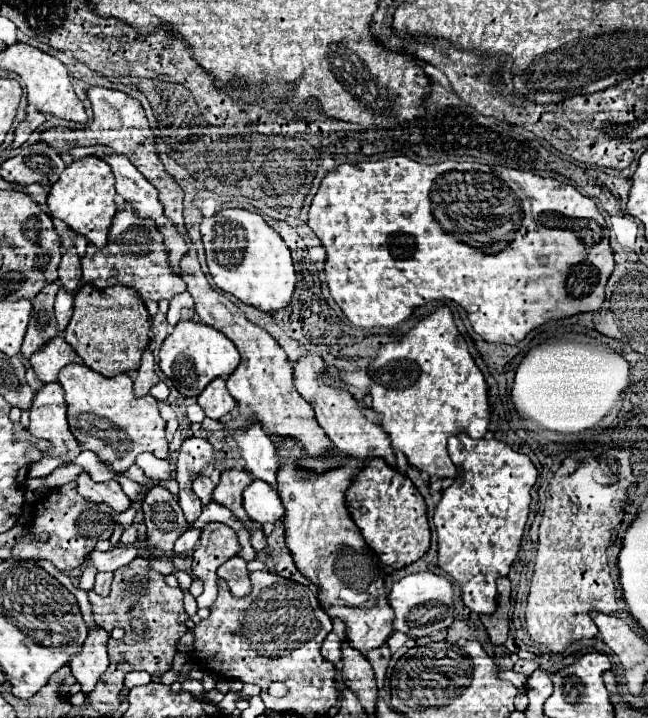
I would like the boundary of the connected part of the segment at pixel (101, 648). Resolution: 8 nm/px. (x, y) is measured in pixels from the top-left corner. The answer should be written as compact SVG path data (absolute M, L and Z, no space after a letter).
M101 627L91 629L81 653L75 655L71 661L71 673L81 685L81 693L85 695L93 691L97 681L109 667L107 639L109 639L109 633L105 629Z

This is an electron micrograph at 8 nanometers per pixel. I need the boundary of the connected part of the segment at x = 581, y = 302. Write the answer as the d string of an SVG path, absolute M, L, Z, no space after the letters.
M391 157L383 161L363 161L355 167L345 163L339 165L335 171L327 173L321 181L317 195L313 197L309 209L309 227L321 239L323 247L327 249L327 263L325 275L331 297L337 301L345 317L357 327L395 327L405 321L415 307L437 299L453 299L459 303L469 317L471 327L475 329L481 339L489 343L505 343L515 345L527 337L529 331L541 327L547 321L573 317L587 311L597 311L605 301L605 285L613 273L615 261L609 247L609 237L603 229L603 215L599 213L593 199L581 195L575 187L561 183L557 179L543 179L529 171L517 171L507 167L489 167L481 163L455 163L445 161L437 165L423 165L411 161L409 157Z

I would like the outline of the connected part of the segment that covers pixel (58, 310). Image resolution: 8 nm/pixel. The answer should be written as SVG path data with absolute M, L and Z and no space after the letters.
M61 287L57 293L57 299L55 299L55 317L59 323L59 331L63 331L67 327L71 313L73 313L73 295L65 287Z

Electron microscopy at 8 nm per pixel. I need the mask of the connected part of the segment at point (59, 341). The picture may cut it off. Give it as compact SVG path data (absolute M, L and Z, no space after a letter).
M55 337L51 343L47 343L45 347L41 347L39 353L35 353L29 363L35 371L35 375L43 381L43 383L53 383L57 381L59 371L77 361L77 353L69 347L69 343L65 343L63 337Z

